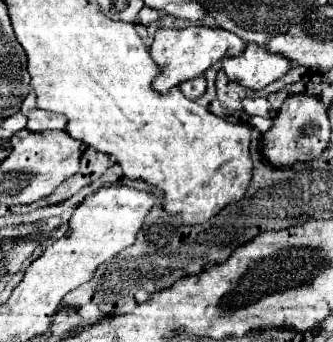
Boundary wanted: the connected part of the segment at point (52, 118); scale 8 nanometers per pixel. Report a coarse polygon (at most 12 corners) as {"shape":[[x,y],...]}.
{"shape":[[30,91],[20,111],[28,131],[64,131],[64,115],[36,107]]}

